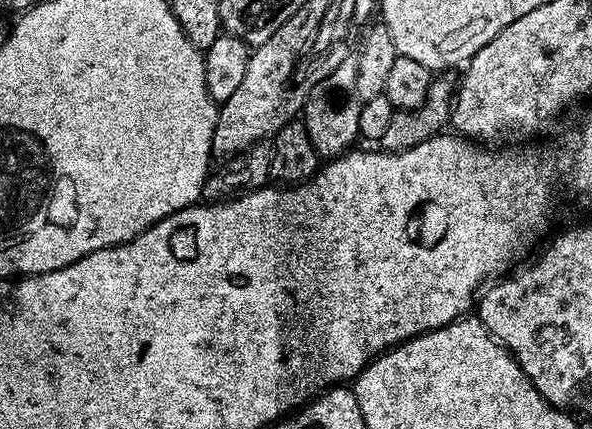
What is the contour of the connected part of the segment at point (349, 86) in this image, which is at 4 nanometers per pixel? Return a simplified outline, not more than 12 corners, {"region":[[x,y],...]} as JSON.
{"region":[[359,69],[322,74],[303,122],[322,160],[359,139]]}

